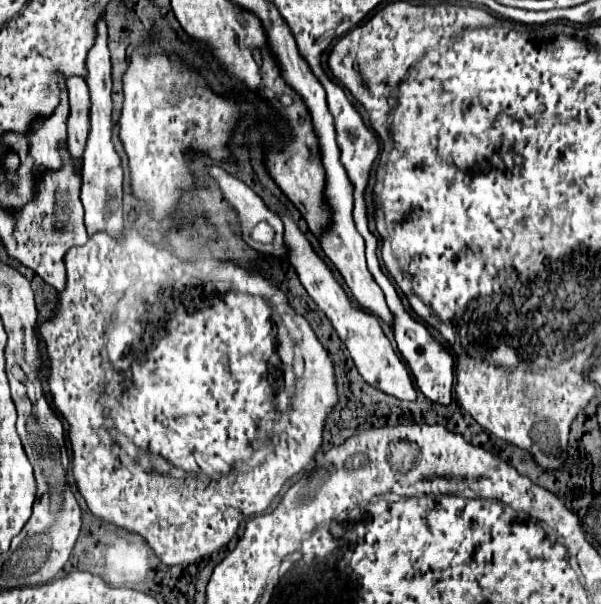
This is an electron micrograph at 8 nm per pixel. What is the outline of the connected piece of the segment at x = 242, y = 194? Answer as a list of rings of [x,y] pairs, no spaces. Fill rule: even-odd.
[[[212,167],[210,175],[218,181],[224,199],[236,209],[238,213],[238,223],[242,229],[242,237],[244,241],[254,247],[256,251],[264,253],[264,255],[274,255],[274,257],[288,257],[288,247],[284,243],[284,223],[280,219],[280,215],[276,215],[274,211],[270,211],[264,201],[242,181],[238,181],[236,177],[228,175],[224,169],[220,167]],[[266,221],[268,225],[274,227],[276,231],[276,239],[272,245],[264,245],[260,241],[254,241],[250,237],[250,231],[260,223]]]

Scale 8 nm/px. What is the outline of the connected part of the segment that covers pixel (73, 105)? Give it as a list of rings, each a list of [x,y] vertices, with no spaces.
[[[72,77],[66,81],[70,93],[70,117],[68,117],[68,151],[82,163],[82,153],[90,133],[90,95],[86,81]]]

